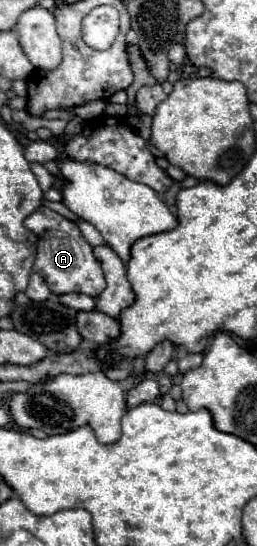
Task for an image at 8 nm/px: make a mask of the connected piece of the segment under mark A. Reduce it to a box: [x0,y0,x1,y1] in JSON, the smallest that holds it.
[25,207,105,297]

